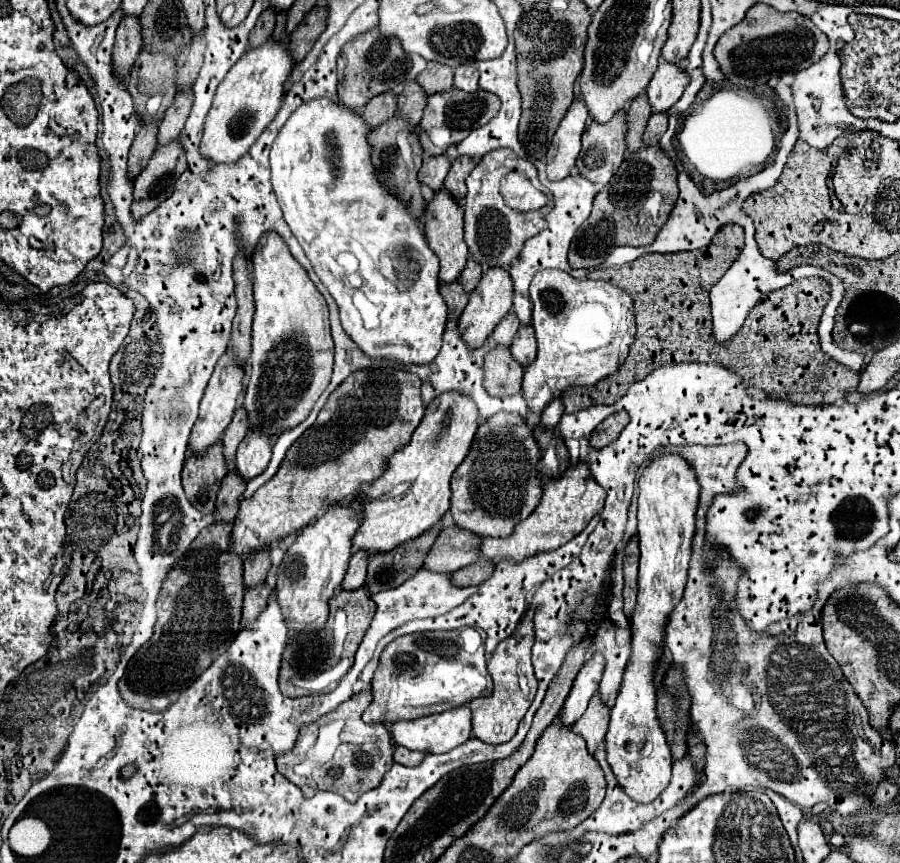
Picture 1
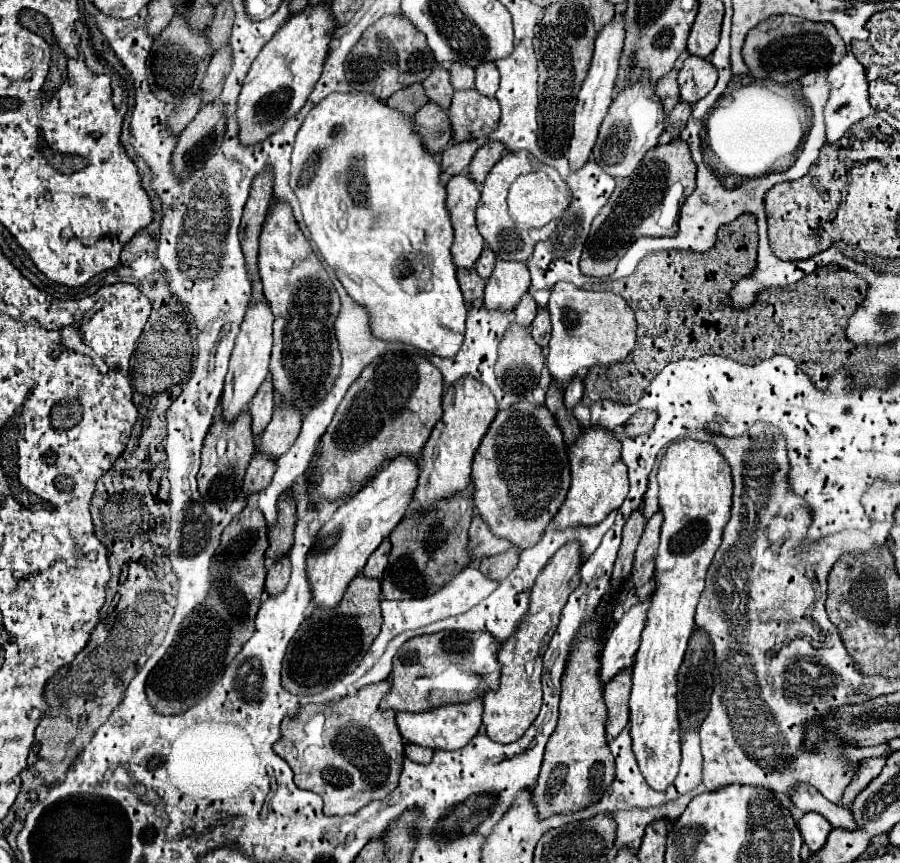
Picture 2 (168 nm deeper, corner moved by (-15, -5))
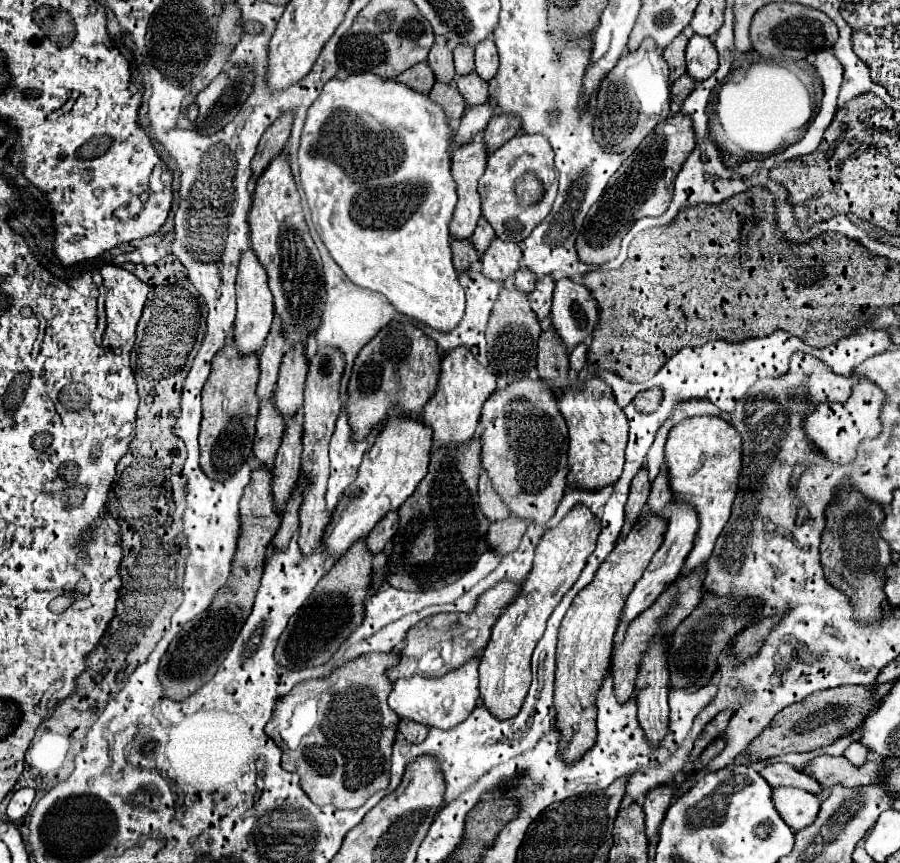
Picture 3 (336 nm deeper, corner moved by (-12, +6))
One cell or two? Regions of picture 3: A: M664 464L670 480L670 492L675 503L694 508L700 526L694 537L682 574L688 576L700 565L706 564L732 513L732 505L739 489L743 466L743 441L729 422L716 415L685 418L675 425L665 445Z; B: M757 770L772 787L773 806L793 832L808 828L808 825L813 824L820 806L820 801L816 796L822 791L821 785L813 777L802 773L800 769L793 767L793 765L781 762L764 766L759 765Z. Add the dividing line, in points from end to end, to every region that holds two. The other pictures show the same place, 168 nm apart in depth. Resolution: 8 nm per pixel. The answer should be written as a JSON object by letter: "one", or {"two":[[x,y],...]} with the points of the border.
{"A":"one","B":{"two":[[772,788],[774,786],[796,786],[812,792],[815,796]]}}

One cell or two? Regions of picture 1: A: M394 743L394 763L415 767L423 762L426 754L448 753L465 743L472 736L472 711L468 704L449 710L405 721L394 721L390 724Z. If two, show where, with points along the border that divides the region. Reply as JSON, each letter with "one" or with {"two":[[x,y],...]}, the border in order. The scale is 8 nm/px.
{"A":{"two":[[395,745],[406,746],[426,753]]}}

